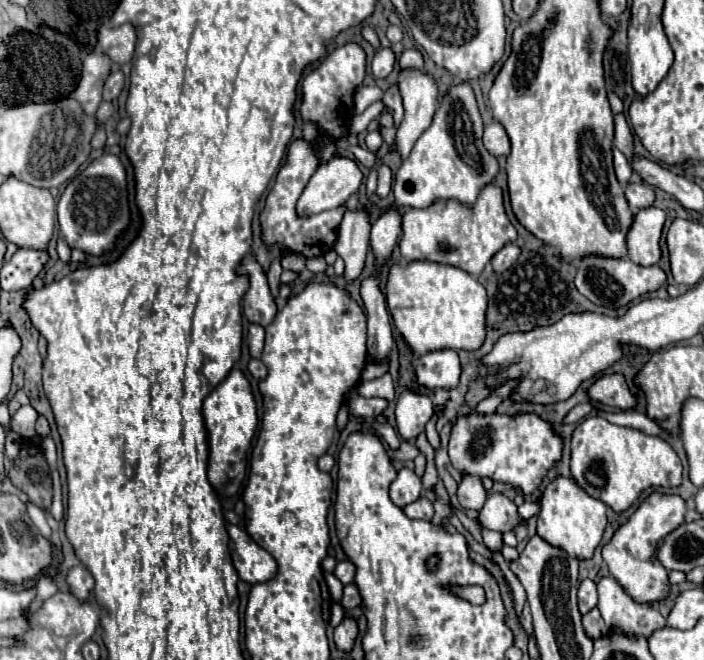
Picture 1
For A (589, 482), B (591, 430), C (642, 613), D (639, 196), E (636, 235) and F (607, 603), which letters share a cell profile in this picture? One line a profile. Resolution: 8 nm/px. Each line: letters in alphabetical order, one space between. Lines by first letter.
A B
C F
D
E

